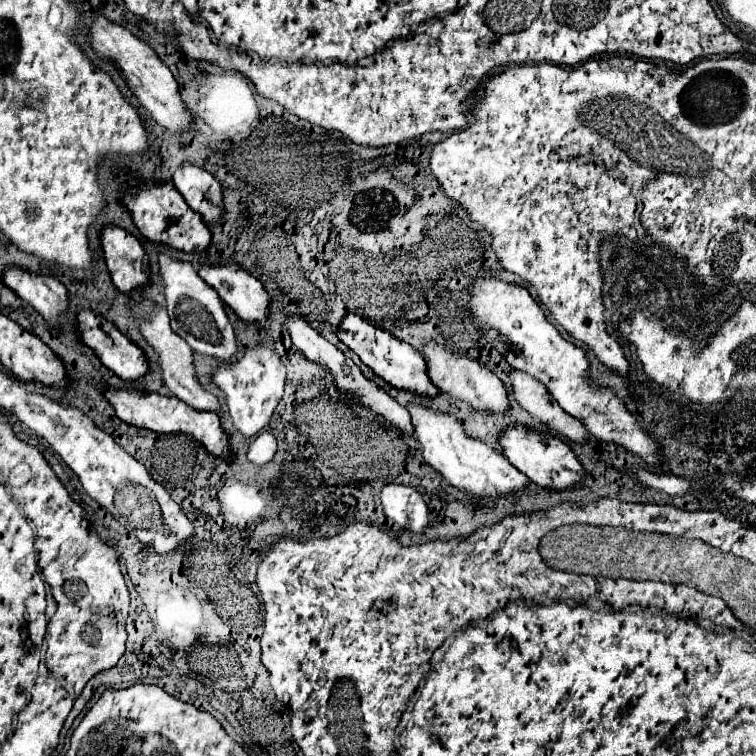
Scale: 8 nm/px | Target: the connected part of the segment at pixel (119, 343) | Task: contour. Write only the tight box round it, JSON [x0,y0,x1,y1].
[79,311,151,381]

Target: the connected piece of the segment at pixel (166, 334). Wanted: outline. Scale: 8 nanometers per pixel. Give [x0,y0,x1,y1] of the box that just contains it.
[133,299,221,413]

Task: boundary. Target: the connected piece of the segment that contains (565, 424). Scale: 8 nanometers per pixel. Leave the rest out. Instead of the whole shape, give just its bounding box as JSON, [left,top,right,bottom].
[511,371,589,443]

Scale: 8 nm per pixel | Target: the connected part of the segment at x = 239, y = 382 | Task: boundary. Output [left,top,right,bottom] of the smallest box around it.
[213,347,285,437]

